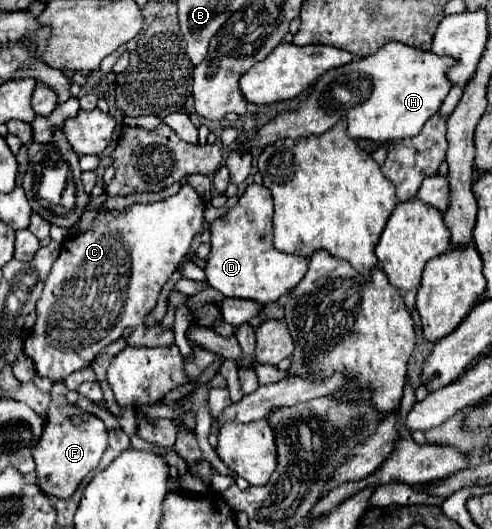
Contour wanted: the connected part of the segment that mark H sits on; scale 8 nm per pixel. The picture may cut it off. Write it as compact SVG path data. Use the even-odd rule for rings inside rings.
M386 43L374 55L366 55L354 59L346 67L338 67L322 75L316 85L310 89L312 93L304 103L300 103L298 113L282 113L270 123L266 123L252 140L245 140L238 153L250 153L254 146L265 147L284 139L284 137L306 137L306 135L322 135L330 127L334 127L342 117L346 117L350 125L352 139L370 139L376 143L396 141L404 137L414 137L422 129L422 125L440 109L452 85L446 75L450 67L458 63L450 57L438 57L432 51L418 51L416 47L406 47L402 43ZM368 77L372 83L368 89L360 87L360 79ZM352 91L360 91L362 99L350 99Z

